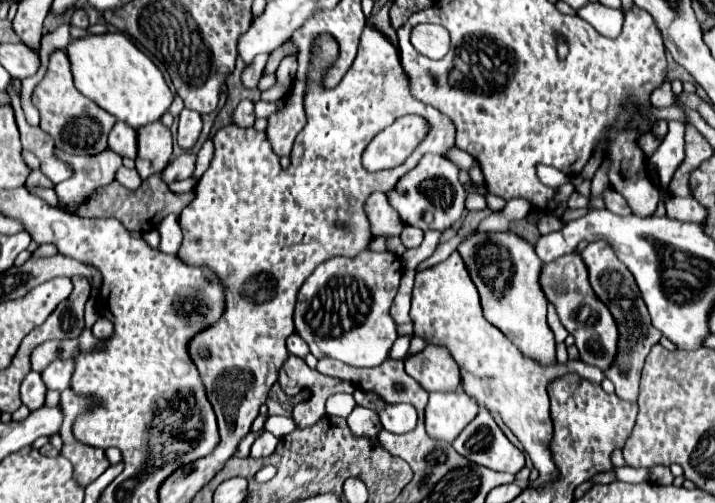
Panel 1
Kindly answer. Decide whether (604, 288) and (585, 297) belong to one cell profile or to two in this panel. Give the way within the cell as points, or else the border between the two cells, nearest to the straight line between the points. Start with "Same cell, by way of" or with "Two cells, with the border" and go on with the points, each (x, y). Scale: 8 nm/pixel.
Two cells, with the border (586, 267), (588, 268), (589, 282), (594, 293), (596, 293), (597, 298), (603, 300), (605, 306), (608, 306), (609, 312), (613, 315)

